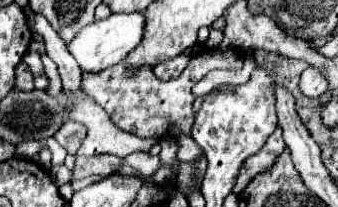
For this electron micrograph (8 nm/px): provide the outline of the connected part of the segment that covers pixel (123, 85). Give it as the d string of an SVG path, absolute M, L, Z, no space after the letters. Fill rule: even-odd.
M204 50L190 58L188 66L184 68L184 76L162 82L154 76L150 68L126 68L126 62L120 62L112 68L106 68L98 74L82 74L82 90L98 102L108 114L110 120L130 134L138 134L138 138L162 138L172 136L178 138L180 134L190 136L192 124L194 124L194 96L192 86L206 76L210 70L226 68L226 70L240 70L242 68L242 52L240 50Z

